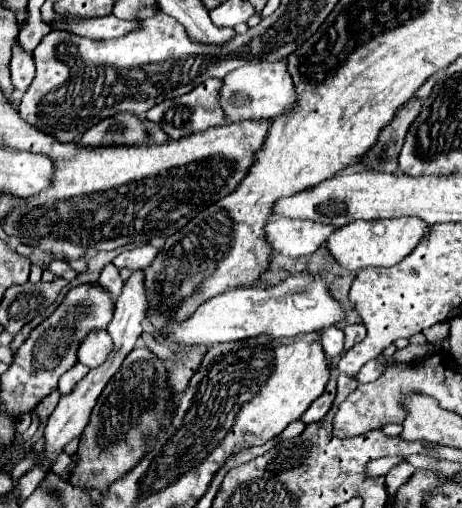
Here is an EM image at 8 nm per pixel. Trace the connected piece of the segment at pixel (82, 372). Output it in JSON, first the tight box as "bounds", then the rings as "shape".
{"bounds":[59,363,89,397],"shape":[[[77,363],[75,369],[69,369],[67,373],[63,373],[63,377],[59,381],[59,393],[61,393],[61,397],[63,397],[63,393],[69,393],[69,389],[73,389],[87,373],[89,373],[89,369],[83,363]]]}

